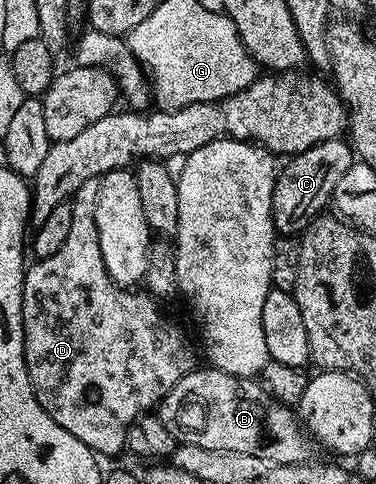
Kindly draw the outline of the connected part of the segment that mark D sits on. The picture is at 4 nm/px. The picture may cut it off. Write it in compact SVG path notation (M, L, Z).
M98 181L86 182L81 184L81 188L77 188L75 197L70 199L73 208L73 221L69 224L69 233L65 236L65 244L61 244L61 248L57 248L57 252L53 252L53 256L32 261L32 266L30 263L26 267L23 276L23 347L25 348L25 364L29 372L29 380L33 384L33 392L37 396L37 404L41 404L41 408L45 408L45 412L49 412L49 416L53 416L53 420L57 420L57 424L61 424L61 428L65 428L65 432L77 436L77 440L81 440L81 444L94 450L96 455L104 456L103 454L115 454L119 449L122 451L126 447L127 433L135 419L144 412L154 411L162 402L163 397L187 374L196 369L197 362L195 362L194 348L187 346L186 336L159 311L160 303L156 299L138 289L118 286L109 276L109 272L105 268L105 260L101 260L101 248L97 240L95 213L97 212L98 191Z

